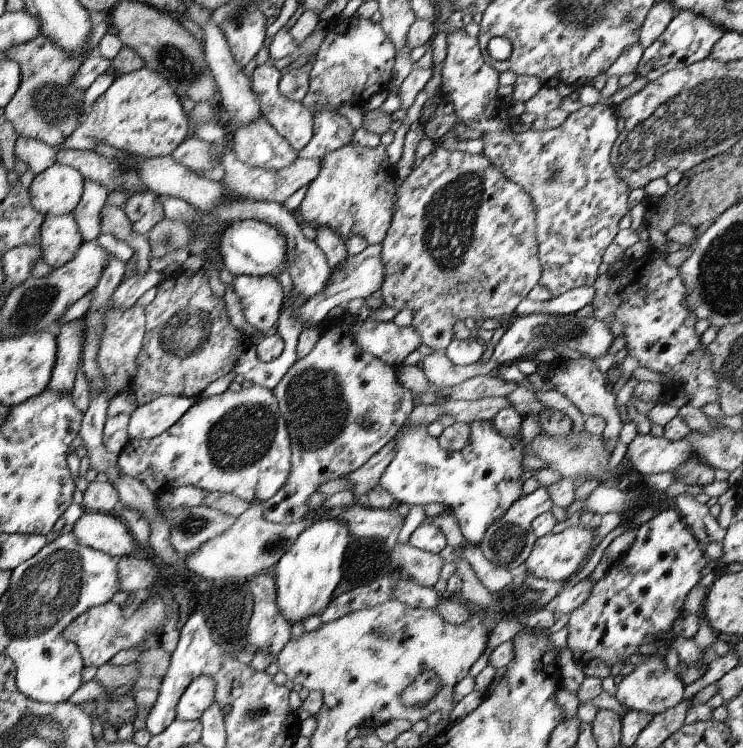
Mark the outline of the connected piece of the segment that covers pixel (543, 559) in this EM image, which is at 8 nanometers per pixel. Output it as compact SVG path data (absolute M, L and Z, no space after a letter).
M585 520L579 526L569 526L559 534L545 534L541 538L535 540L531 554L527 556L527 560L523 562L521 568L525 568L535 580L547 580L547 582L565 582L573 576L573 572L579 570L579 566L583 564L583 560L595 550L593 538L595 538L597 528L587 528Z

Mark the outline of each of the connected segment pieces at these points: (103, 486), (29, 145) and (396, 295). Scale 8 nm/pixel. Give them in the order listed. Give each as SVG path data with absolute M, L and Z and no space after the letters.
M103 478L87 482L87 488L83 492L83 502L81 502L83 512L113 514L115 506L119 506L119 496L109 482L105 482Z
M17 136L13 150L15 150L15 158L21 160L23 164L27 164L27 170L31 170L33 176L37 176L43 170L47 170L49 166L57 164L57 160L55 160L57 148L51 148L33 138Z
M449 140L421 160L395 190L393 218L381 240L383 284L379 296L385 308L411 310L411 328L419 334L423 346L443 352L451 338L453 326L459 320L471 318L477 324L485 320L507 320L541 278L535 242L535 210L529 194L511 180L505 180L501 170L485 158L485 154L459 152Z

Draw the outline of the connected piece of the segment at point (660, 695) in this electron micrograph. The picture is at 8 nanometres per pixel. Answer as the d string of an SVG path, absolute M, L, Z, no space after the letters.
M651 654L651 656L643 658L643 662L627 668L621 676L623 678L617 684L617 696L615 698L627 710L645 712L645 714L651 714L651 718L653 718L657 714L663 714L665 710L677 706L683 700L685 688L683 688L681 680L677 680L677 676L671 670L667 670L665 660L659 654Z

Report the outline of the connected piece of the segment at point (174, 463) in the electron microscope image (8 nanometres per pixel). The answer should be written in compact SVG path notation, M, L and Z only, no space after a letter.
M249 386L237 392L225 390L219 396L193 404L169 430L151 440L129 440L117 456L117 468L121 474L139 480L153 496L161 496L167 490L181 486L193 486L205 492L233 494L247 504L265 504L285 486L287 476L291 474L291 454L287 424L279 416L279 406L273 392L261 386Z

